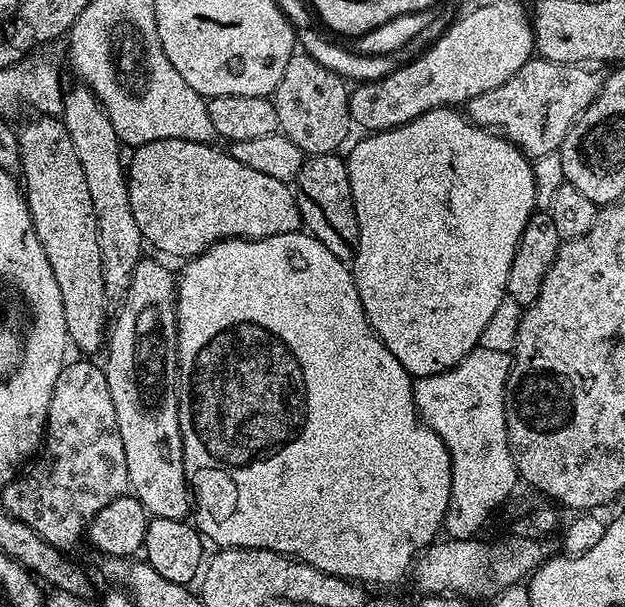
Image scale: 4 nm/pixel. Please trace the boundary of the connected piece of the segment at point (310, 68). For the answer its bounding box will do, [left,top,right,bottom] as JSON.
[271,51,354,155]

